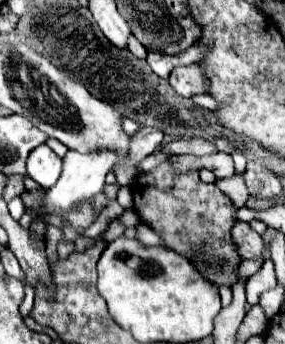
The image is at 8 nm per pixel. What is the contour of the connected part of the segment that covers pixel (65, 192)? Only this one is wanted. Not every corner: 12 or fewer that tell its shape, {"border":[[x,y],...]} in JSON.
{"border":[[111,150],[67,152],[41,206],[75,244],[95,222],[93,200],[115,166]]}

